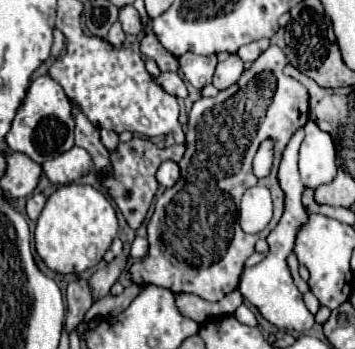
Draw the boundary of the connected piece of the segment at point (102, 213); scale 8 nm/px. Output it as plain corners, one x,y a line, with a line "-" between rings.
86,184
60,186
46,202
34,230
36,252
58,274
80,274
96,266
118,232
116,210
108,198

